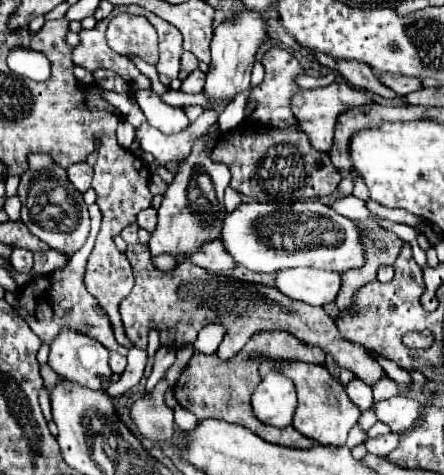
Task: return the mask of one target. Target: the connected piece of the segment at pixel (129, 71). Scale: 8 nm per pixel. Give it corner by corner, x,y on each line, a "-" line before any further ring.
108,19
98,21
94,29
80,29
80,33
78,33
80,43
72,49
74,65
82,67
86,71
110,69
110,71
118,73
130,85
132,93
136,93
138,89
148,89
152,85
152,81
146,75
142,75
130,59
116,55
112,49
108,49
106,39
104,39
106,21

